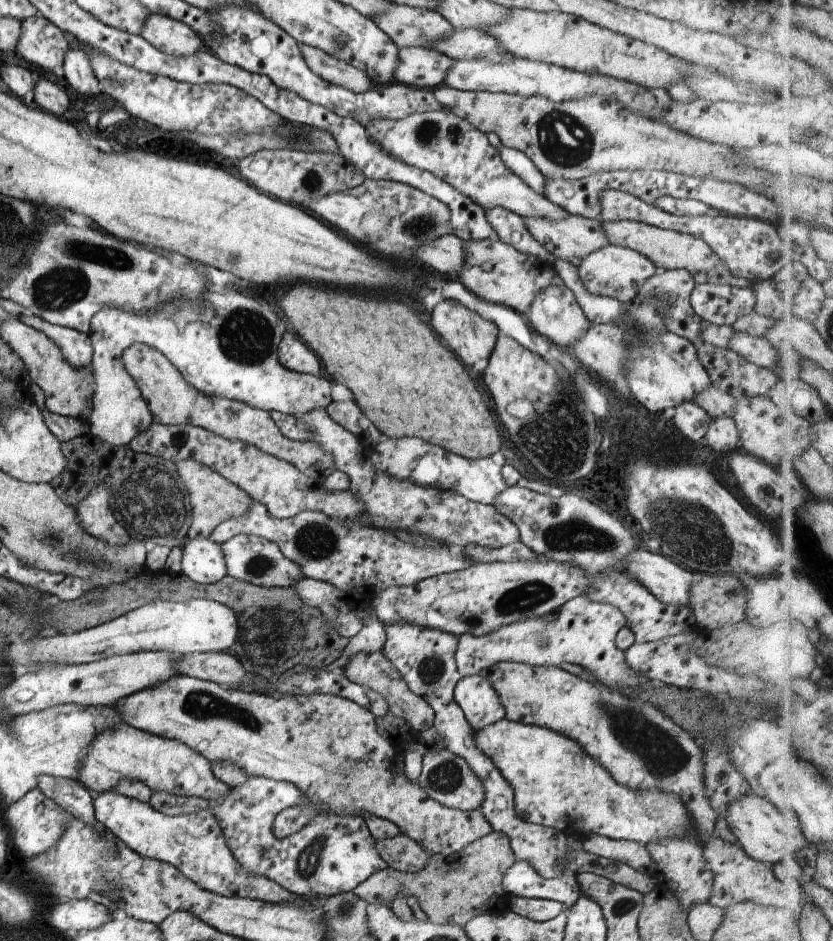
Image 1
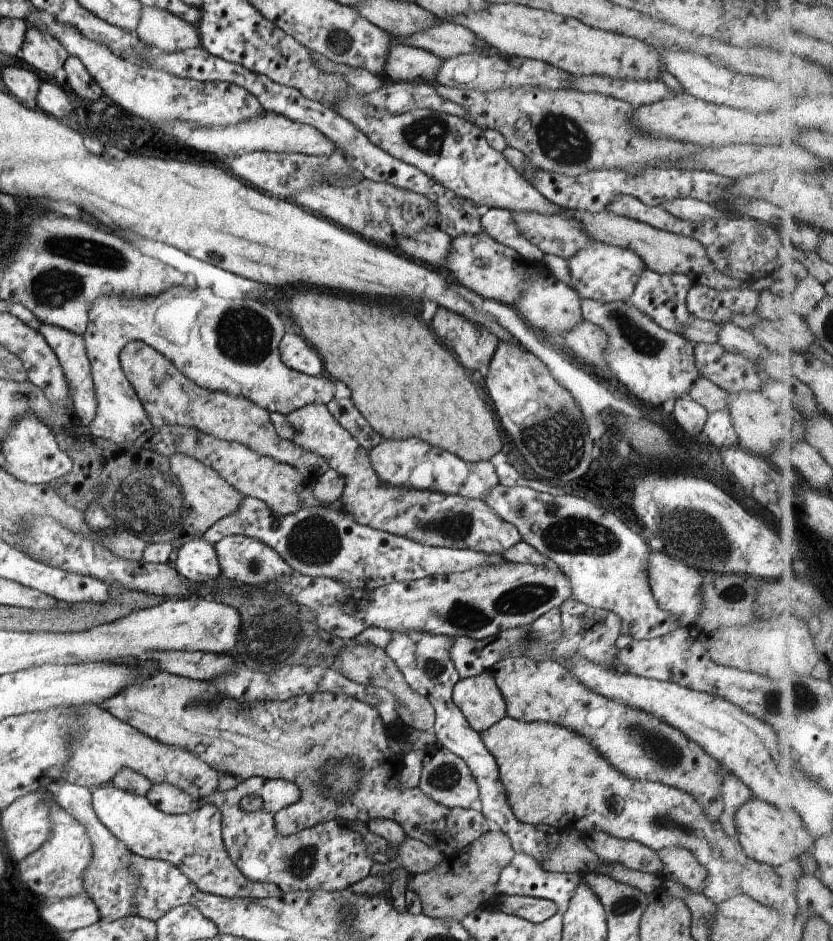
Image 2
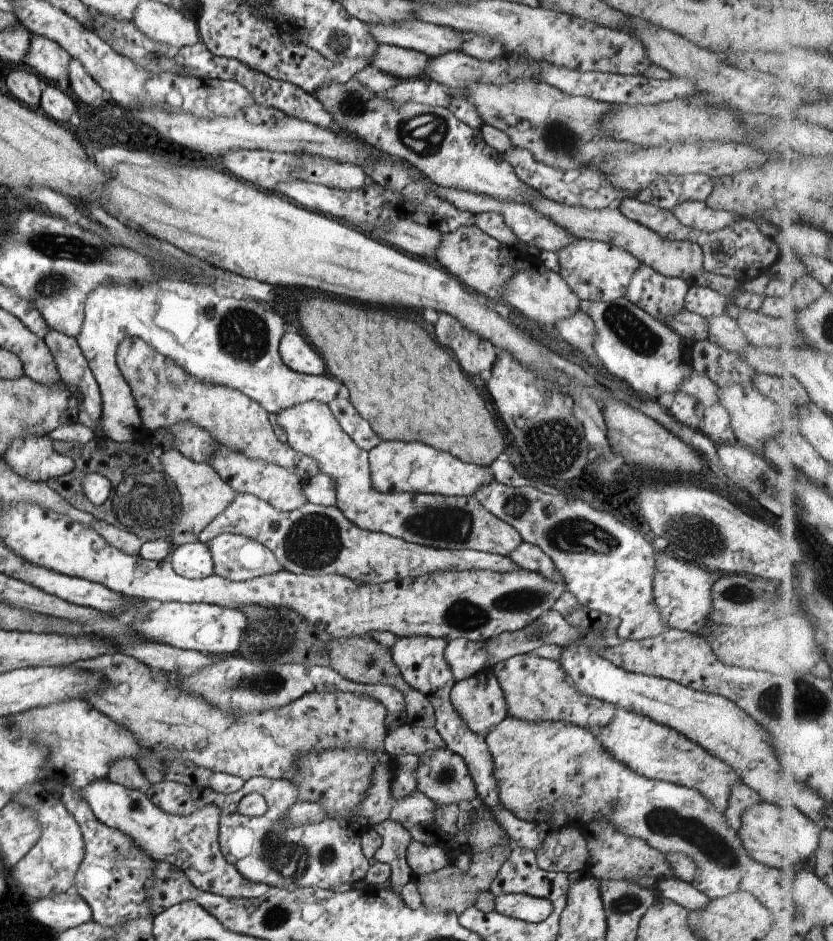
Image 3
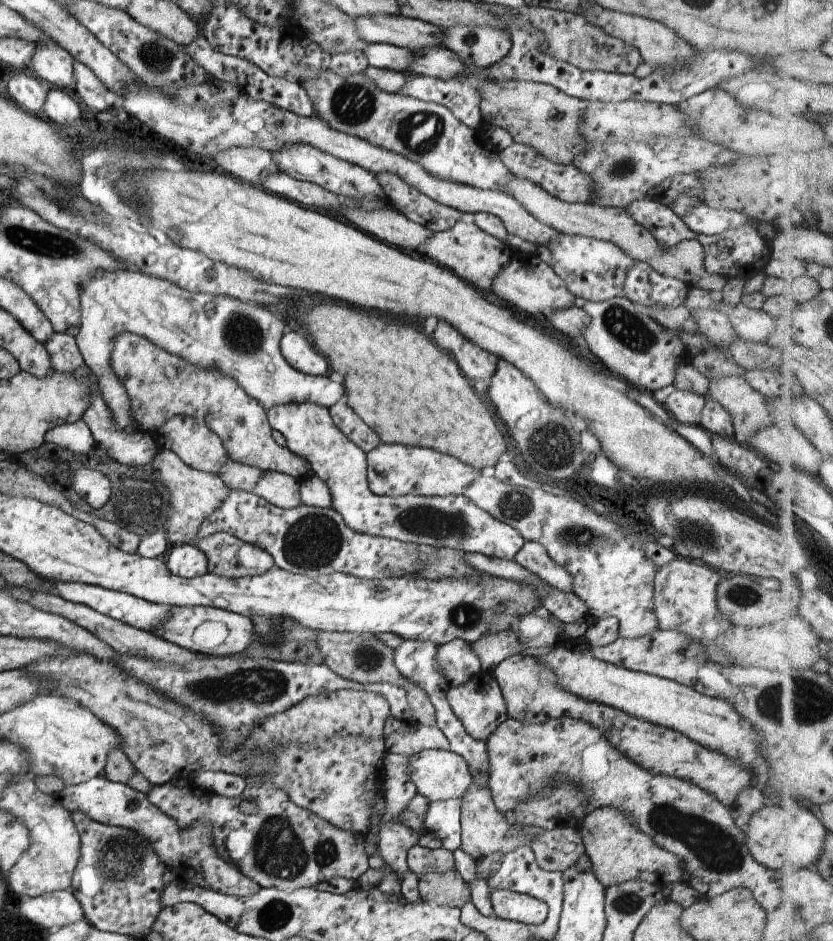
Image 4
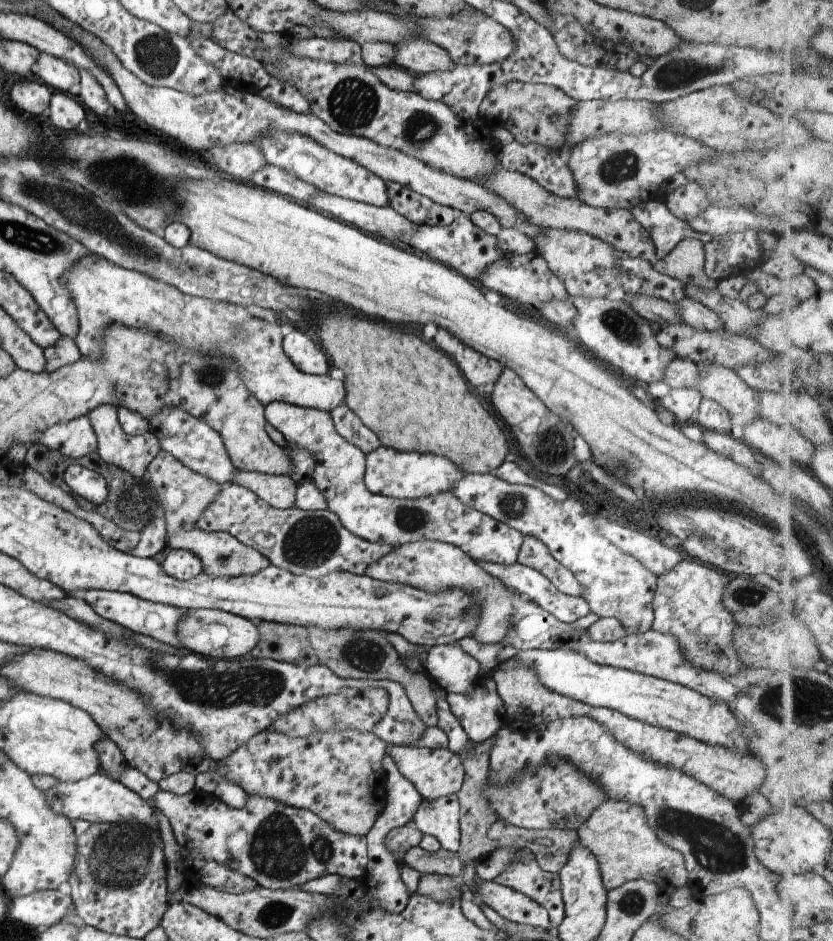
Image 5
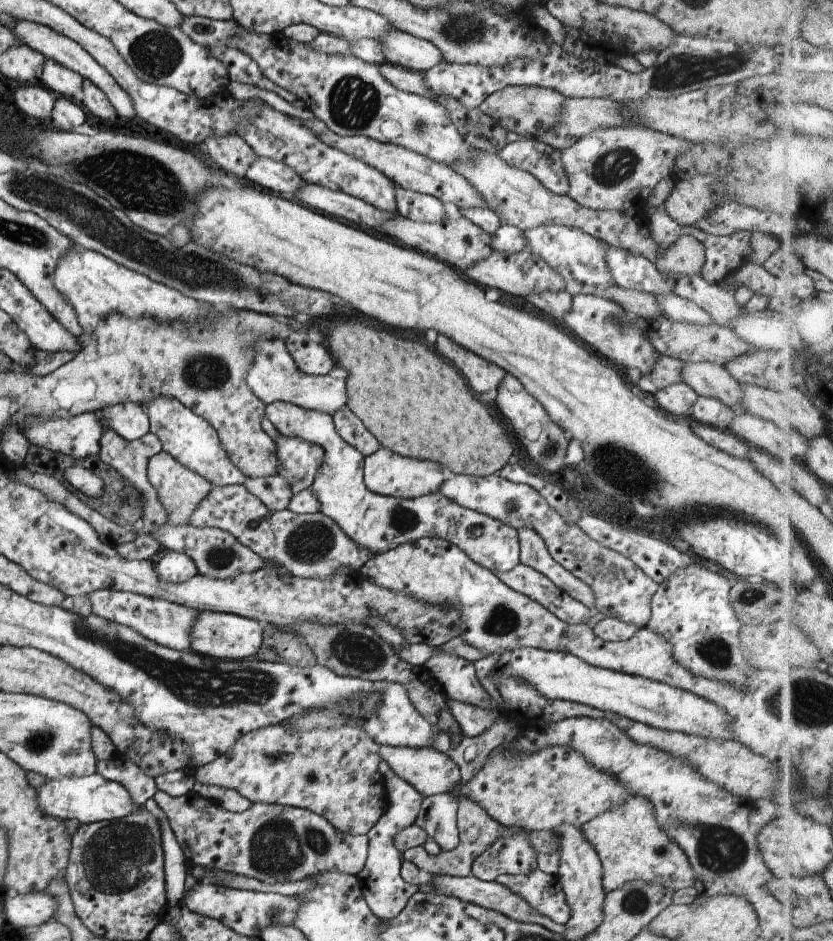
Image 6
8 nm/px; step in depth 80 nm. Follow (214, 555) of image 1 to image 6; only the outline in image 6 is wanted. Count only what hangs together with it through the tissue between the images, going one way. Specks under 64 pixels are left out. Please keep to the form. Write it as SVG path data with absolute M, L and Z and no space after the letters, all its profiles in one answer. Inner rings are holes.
M161 552L154 561L154 570L160 582L180 584L198 575L196 564L180 552Z

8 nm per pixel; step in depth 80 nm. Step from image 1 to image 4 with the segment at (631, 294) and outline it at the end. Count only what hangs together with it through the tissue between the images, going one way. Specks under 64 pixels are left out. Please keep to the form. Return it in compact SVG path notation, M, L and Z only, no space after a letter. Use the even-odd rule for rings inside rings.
M559 233L548 242L547 247L552 254L549 265L575 298L608 301L624 296L628 272L634 267L635 261L612 242Z

